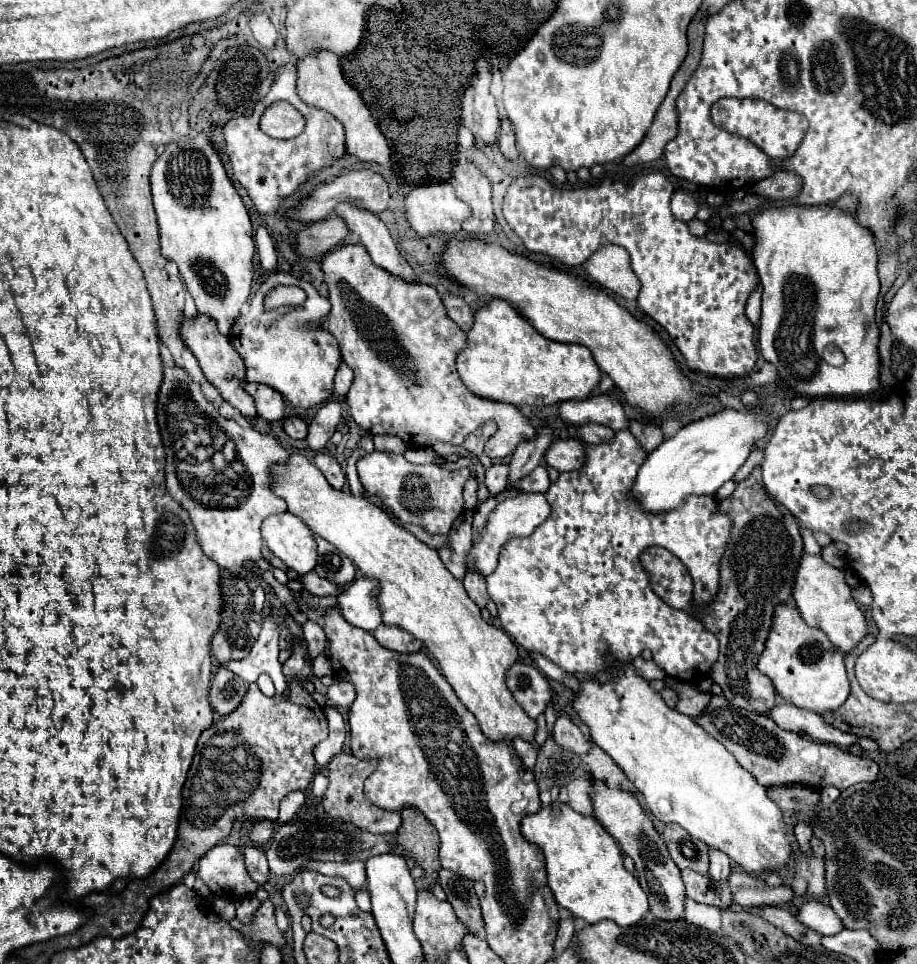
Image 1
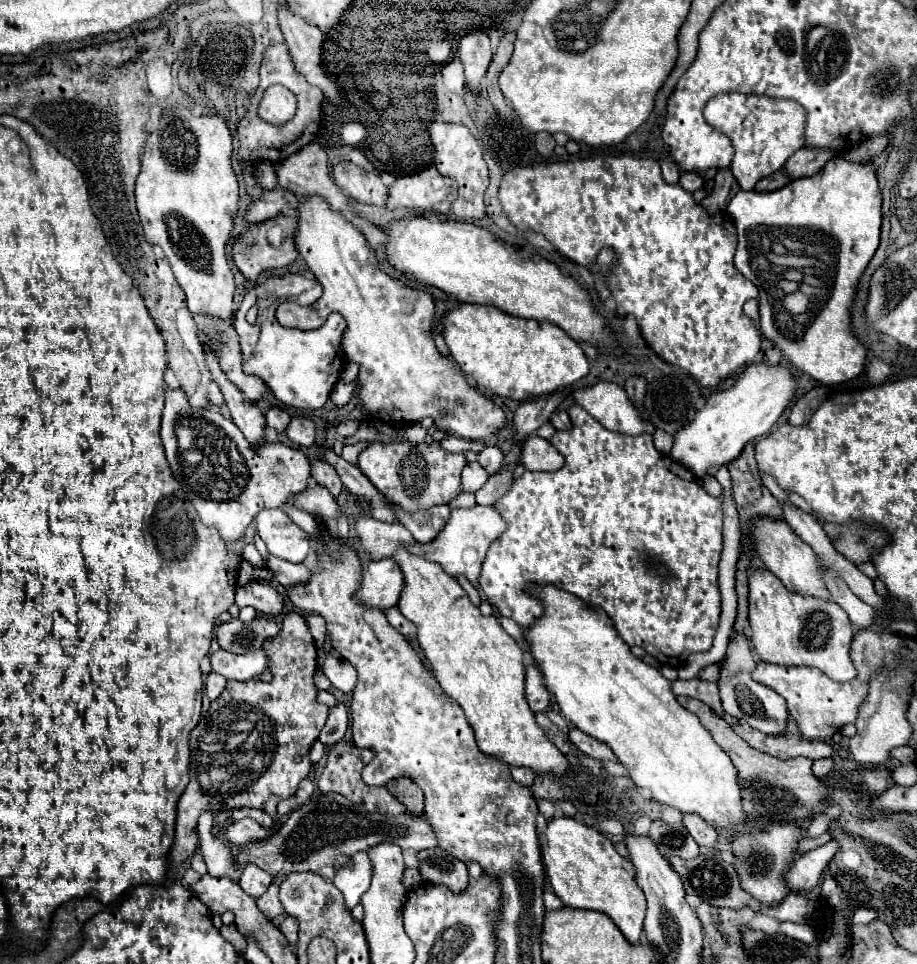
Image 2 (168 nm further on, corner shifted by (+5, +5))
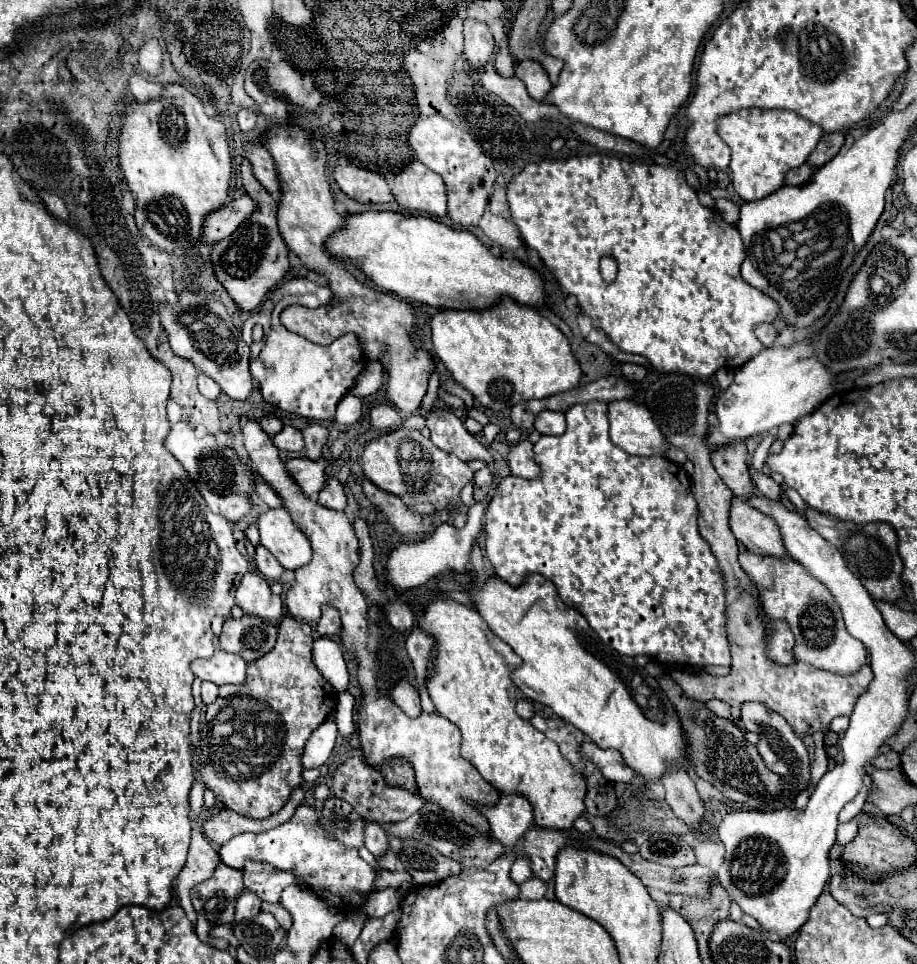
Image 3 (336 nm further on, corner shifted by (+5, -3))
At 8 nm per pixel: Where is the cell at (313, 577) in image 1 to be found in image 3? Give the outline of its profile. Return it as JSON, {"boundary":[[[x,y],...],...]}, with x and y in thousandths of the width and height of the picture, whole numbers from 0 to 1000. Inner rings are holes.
{"boundary":[[[285,564],[278,568],[278,585],[291,602],[306,602],[311,593],[309,587],[300,581],[300,577],[296,577],[296,573],[291,573]]]}

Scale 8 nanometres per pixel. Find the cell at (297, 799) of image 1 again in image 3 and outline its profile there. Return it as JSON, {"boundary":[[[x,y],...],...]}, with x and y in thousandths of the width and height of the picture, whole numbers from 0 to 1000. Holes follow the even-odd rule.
{"boundary":[[[322,817],[317,822],[317,828],[313,830],[313,834],[298,846],[293,849],[287,849],[287,851],[276,851],[276,849],[267,849],[250,838],[241,838],[237,844],[232,844],[230,849],[224,851],[221,855],[221,863],[224,867],[234,873],[234,876],[245,876],[248,871],[252,871],[256,865],[265,865],[265,863],[289,863],[289,861],[296,861],[300,857],[306,857],[309,853],[313,853],[322,838],[326,834],[330,834],[330,826],[333,826],[333,820],[330,817]]]}

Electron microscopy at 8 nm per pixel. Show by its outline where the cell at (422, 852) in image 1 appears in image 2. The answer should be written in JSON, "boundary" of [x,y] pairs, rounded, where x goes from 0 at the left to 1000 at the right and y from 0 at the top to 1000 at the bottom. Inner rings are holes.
{"boundary":[[[446,807],[429,809],[422,813],[422,820],[442,836],[442,842],[446,846],[461,844],[461,822],[450,809],[446,809]]]}

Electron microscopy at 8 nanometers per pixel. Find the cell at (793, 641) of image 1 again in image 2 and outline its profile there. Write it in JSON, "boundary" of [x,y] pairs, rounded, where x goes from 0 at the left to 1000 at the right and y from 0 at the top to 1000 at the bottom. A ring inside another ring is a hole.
{"boundary":[[[834,589],[817,593],[817,649],[821,676],[830,687],[893,693],[911,707],[930,705],[935,699],[926,683],[930,649],[924,637],[911,624],[860,614]]]}

